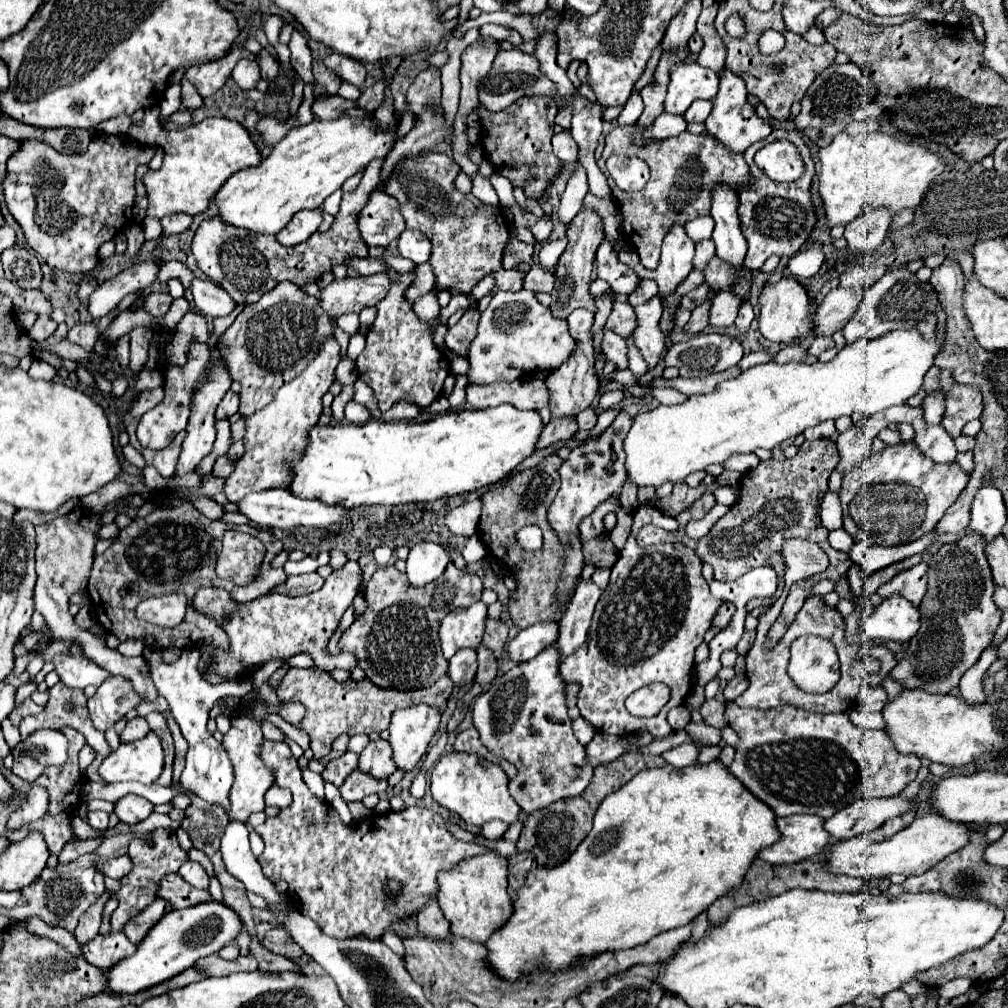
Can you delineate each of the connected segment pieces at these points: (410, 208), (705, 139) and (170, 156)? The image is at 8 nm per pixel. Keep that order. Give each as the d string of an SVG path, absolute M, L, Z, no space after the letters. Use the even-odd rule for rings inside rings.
M444 152L420 154L398 164L384 192L400 202L410 230L420 230L432 242L432 272L438 288L453 288L468 294L488 272L502 270L502 252L508 242L508 220L498 206L486 206L474 194L462 194L454 186L460 166Z
M688 48L680 50L678 54L662 54L658 66L655 70L655 84L646 85L640 92L644 102L642 116L638 118L636 124L628 126L614 126L606 134L602 158L598 160L600 170L604 172L610 192L620 204L624 222L622 222L622 240L630 246L634 246L640 254L640 262L648 270L656 270L660 262L662 238L666 230L674 222L690 222L698 216L708 216L710 214L710 186L714 182L726 182L734 190L740 190L748 184L748 166L740 154L732 154L726 146L720 146L716 138L710 138L710 134L692 134L692 132L682 132L680 136L666 138L666 140L656 140L648 142L644 146L634 144L634 134L640 130L646 130L652 121L664 111L664 97L666 96L667 86L670 81L670 69L676 62L684 60L688 56ZM612 154L626 154L626 156L638 156L644 158L650 166L650 180L644 190L640 192L620 192L620 188L614 184L606 170L606 158Z
M159 106L146 108L142 124L140 126L132 124L128 130L128 135L138 143L158 144L164 150L162 168L156 172L148 170L142 178L148 192L150 216L164 218L174 212L200 214L208 208L216 190L220 190L220 186L224 186L224 182L232 174L262 162L260 150L256 148L252 136L236 120L218 116L206 118L200 124L188 128L168 130L158 124L157 115L160 115Z

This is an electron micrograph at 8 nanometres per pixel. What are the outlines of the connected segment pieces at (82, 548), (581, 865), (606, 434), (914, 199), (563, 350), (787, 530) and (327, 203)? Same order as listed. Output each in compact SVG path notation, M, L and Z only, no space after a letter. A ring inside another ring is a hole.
M76 508L66 516L58 516L42 526L36 526L36 572L38 582L34 588L34 604L36 610L44 616L52 638L64 642L76 642L82 648L82 654L96 662L100 668L108 670L110 674L120 674L128 678L140 694L144 702L152 702L158 698L158 690L148 674L148 664L142 656L138 658L124 658L118 650L106 646L106 640L98 634L92 634L80 628L74 622L74 616L68 612L68 600L74 592L86 592L86 582L90 576L92 560L94 560L94 544L96 544L96 530L98 530L98 514L88 508Z
M712 760L708 764L694 762L686 768L674 768L670 764L664 764L662 768L644 770L640 774L636 774L626 786L622 786L608 798L604 798L604 802L596 810L592 832L584 838L584 842L576 848L576 852L564 864L560 864L556 868L538 866L538 868L530 870L526 884L518 890L518 900L514 900L512 918L498 932L494 932L484 944L490 950L488 960L502 978L508 978L512 982L522 972L536 970L536 966L548 966L550 970L562 970L564 966L570 966L570 962L574 962L574 958L582 958L582 956L588 958L598 952L622 950L622 948L638 946L638 942L648 942L650 938L654 938L660 932L690 924L716 898L728 894L728 890L738 890L746 876L744 870L748 870L748 866L752 866L752 858L756 858L756 854L760 854L760 850L768 848L770 842L778 842L778 840L780 840L780 832L776 830L776 814L772 814L772 810L768 810L768 806L764 806L764 802L760 802L758 798L752 798L752 794L748 794L748 790L744 790L744 786L740 786L740 782L736 782L736 778L732 778L732 774L728 774L728 766L722 760Z
M622 410L614 422L594 440L588 440L586 444L582 446L576 446L568 460L564 460L564 464L560 466L560 478L562 478L562 486L558 490L558 496L554 498L550 510L548 510L548 522L550 526L556 530L560 542L564 542L566 546L566 566L564 566L564 578L560 582L560 588L558 590L564 590L564 594L572 596L574 594L574 582L576 582L576 574L582 572L582 566L584 566L584 560L582 560L582 552L580 552L580 542L576 538L578 534L578 522L592 514L592 510L608 500L610 494L614 492L620 492L620 488L624 486L626 482L626 470L624 470L624 460L626 460L626 454L622 450L622 442L628 434L632 426L632 416Z
M846 132L838 134L826 148L820 150L818 154L822 170L818 176L818 192L824 200L826 206L826 216L830 226L838 224L848 224L860 214L866 214L878 206L888 206L892 214L898 214L902 208L916 208L928 190L930 182L944 172L946 162L938 152L932 152L918 144L910 136L890 136L884 132L870 132L870 134L856 134L850 136Z
M500 290L492 296L488 308L482 312L478 322L476 338L468 348L468 382L472 384L494 384L514 382L536 370L556 370L576 350L576 340L568 332L568 322L554 318L550 308L536 300L532 290Z
M806 440L800 446L800 452L790 460L784 456L782 446L776 446L772 450L772 460L760 462L758 468L754 468L742 476L740 496L736 500L736 504L730 506L730 512L716 522L716 526L710 530L708 536L704 536L702 540L692 540L684 530L686 520L696 518L696 514L698 514L698 510L694 510L694 506L678 514L678 524L680 524L678 530L682 530L682 534L684 534L682 542L686 546L690 546L702 558L702 562L708 562L714 568L714 578L720 582L736 580L742 574L746 574L750 568L756 568L756 566L774 566L778 572L778 580L784 582L784 570L786 570L786 564L782 560L784 540L802 538L802 540L816 542L824 548L824 552L828 554L828 560L830 560L830 566L826 568L824 576L838 582L836 592L840 594L840 598L854 600L848 580L846 580L846 570L850 568L852 562L850 562L848 554L836 552L828 544L828 530L820 522L820 502L828 490L828 476L836 468L838 462L840 462L838 448L830 440L814 440L814 442ZM734 530L738 530L738 534L732 538L728 548L722 548L724 540L720 540L716 544L718 538L722 538L722 536L726 538ZM722 558L728 560L728 564L718 564L718 560L722 560Z
M336 190L334 194L330 194L326 200L324 200L324 206L322 210L336 216L340 212L340 200L342 200L342 190Z

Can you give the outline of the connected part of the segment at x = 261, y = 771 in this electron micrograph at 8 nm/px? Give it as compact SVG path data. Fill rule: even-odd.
M240 708L232 716L232 726L224 734L222 746L228 752L228 758L234 768L234 784L230 790L230 818L236 822L246 822L252 812L264 810L264 792L272 786L274 778L272 772L262 764L258 758L258 744L262 742L262 730L260 730L260 712L256 708Z

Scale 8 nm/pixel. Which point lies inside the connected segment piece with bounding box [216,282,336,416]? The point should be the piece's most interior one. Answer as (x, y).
(270, 342)

